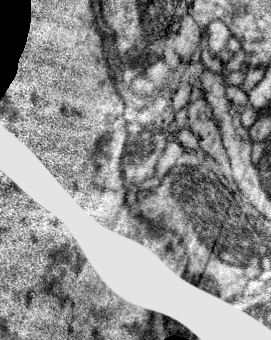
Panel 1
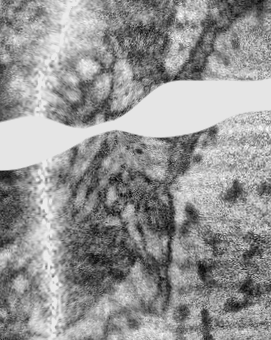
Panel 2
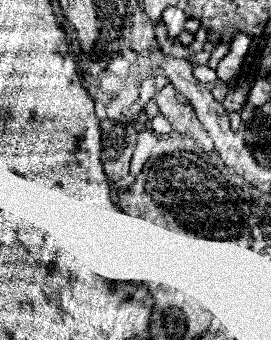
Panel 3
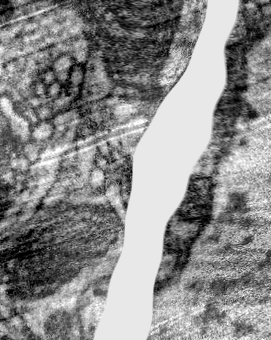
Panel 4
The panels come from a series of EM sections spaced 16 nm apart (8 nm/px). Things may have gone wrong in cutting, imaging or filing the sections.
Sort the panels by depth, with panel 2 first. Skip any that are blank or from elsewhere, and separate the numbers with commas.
2, 4, 3, 1

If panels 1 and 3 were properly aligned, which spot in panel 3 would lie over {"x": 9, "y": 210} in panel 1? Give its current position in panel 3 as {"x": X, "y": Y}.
{"x": 0, "y": 227}

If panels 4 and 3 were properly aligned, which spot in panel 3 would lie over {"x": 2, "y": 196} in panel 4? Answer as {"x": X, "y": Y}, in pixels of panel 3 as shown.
{"x": 252, "y": 134}

